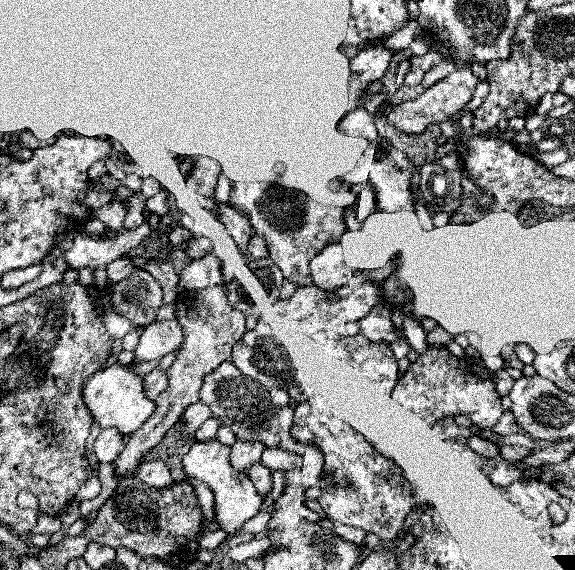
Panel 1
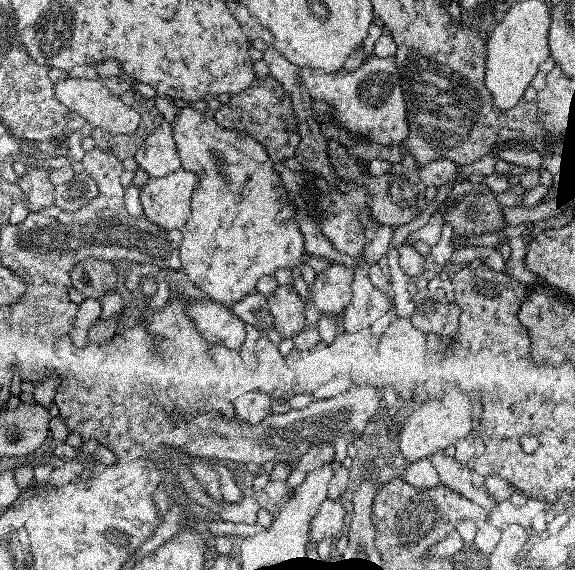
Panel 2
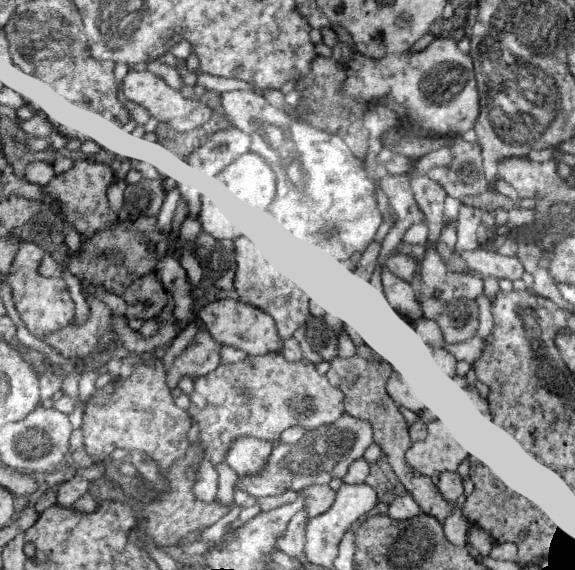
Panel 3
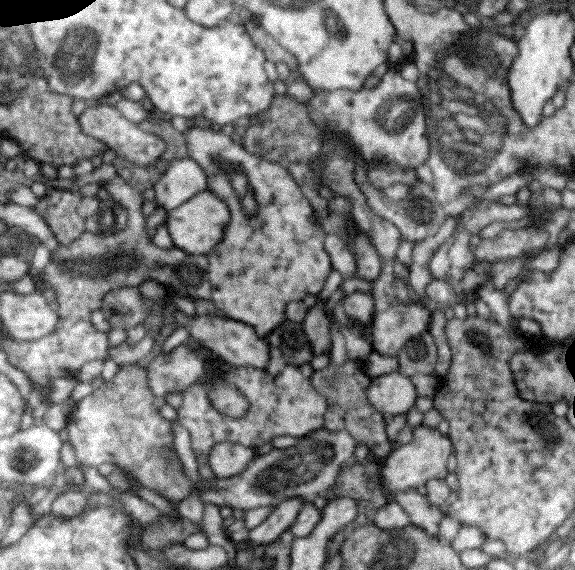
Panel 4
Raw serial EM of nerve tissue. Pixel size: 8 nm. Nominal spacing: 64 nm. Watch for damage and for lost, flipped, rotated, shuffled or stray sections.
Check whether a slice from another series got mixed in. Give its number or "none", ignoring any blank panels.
none

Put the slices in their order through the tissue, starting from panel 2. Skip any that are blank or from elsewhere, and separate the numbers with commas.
2, 4, 3, 1

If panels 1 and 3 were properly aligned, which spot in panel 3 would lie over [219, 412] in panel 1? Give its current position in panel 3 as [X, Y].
[352, 456]

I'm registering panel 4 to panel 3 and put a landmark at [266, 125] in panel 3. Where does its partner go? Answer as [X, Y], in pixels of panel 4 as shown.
[223, 159]

